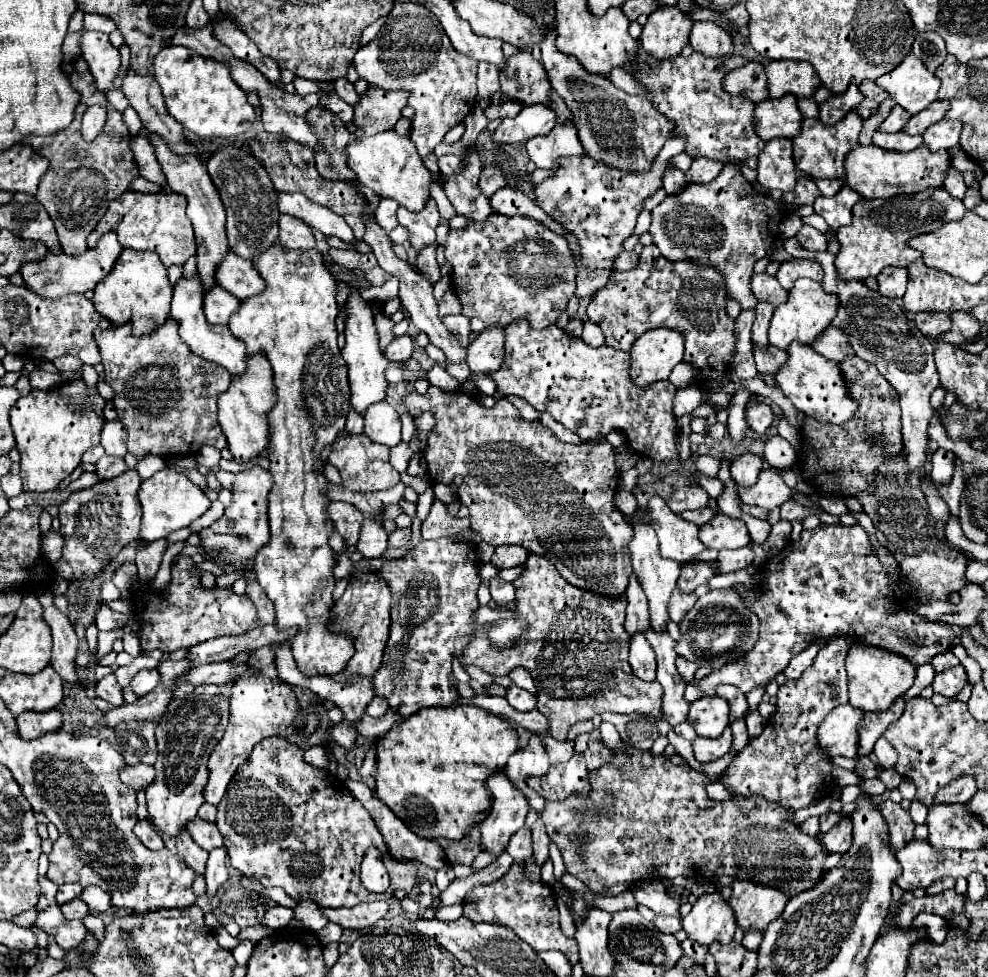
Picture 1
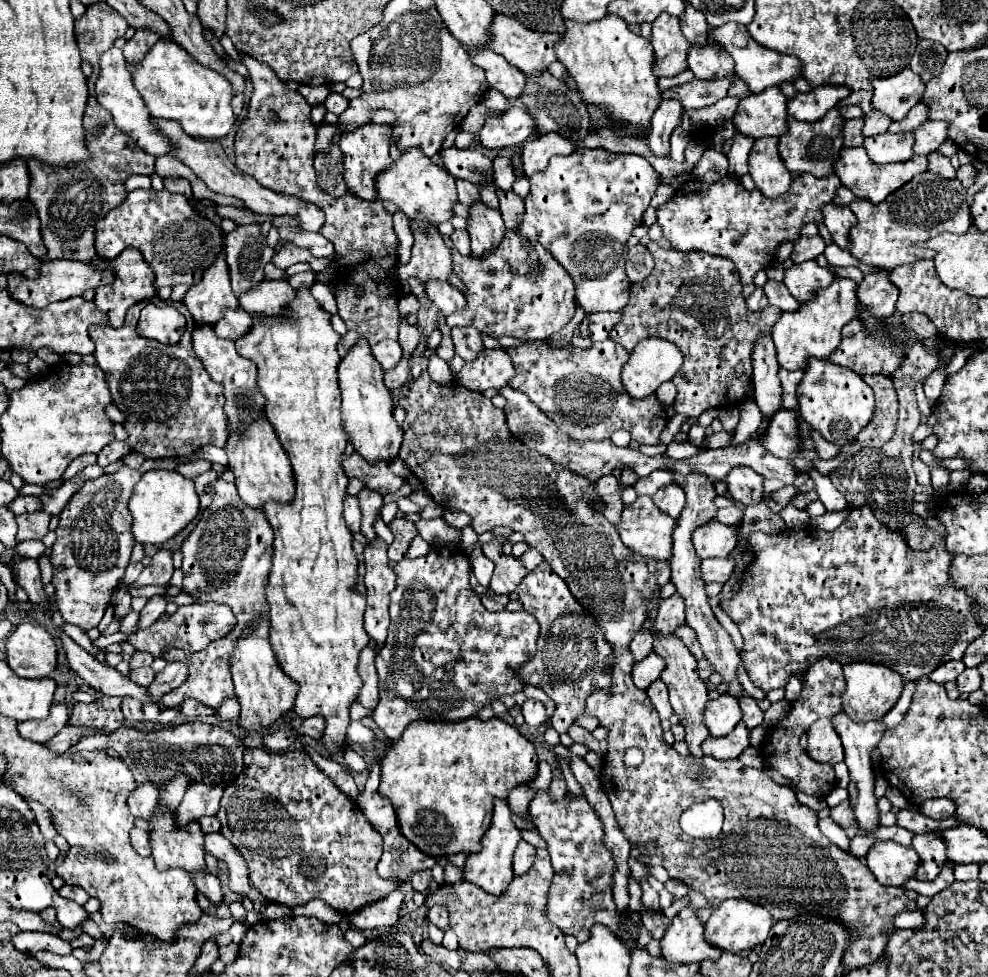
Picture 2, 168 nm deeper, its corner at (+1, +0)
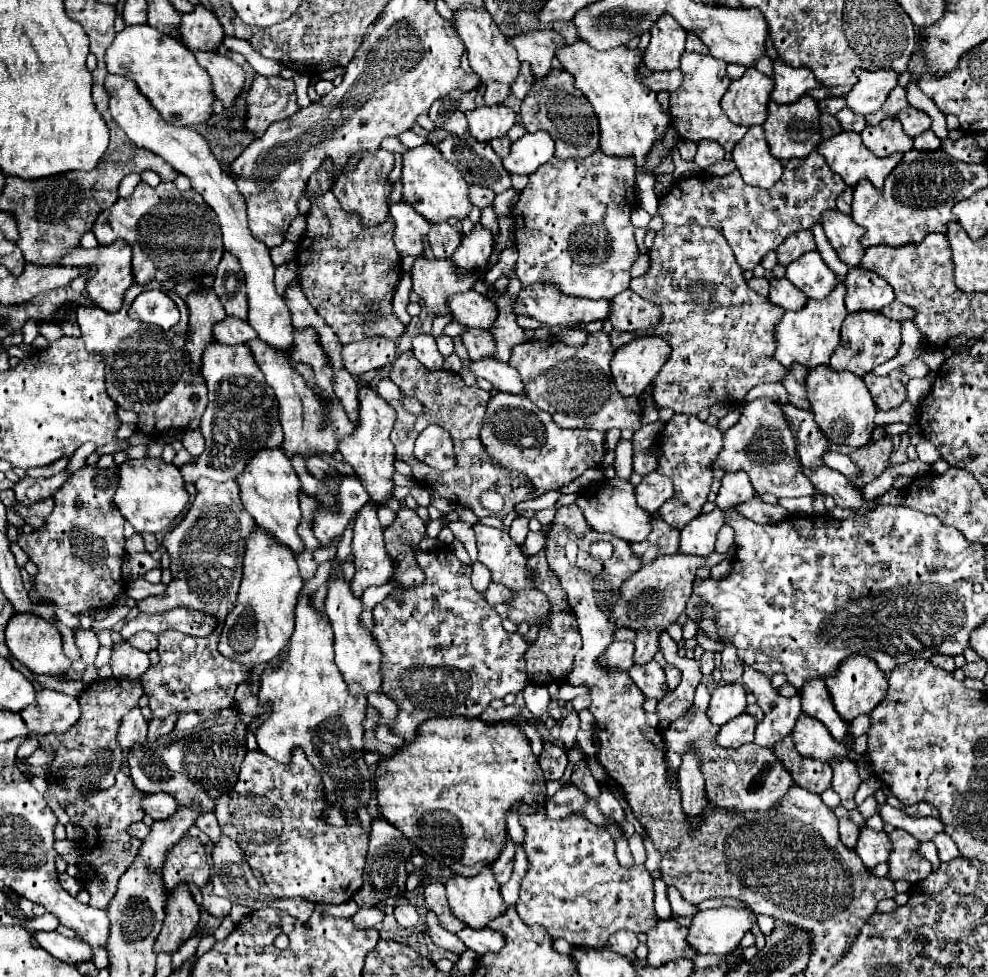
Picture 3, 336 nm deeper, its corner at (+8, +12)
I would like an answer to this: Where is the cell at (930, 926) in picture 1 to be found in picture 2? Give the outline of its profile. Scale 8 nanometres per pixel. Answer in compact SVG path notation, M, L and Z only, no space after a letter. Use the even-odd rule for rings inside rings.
M904 911L904 913L898 913L894 919L896 929L918 929L922 925L924 925L922 911Z

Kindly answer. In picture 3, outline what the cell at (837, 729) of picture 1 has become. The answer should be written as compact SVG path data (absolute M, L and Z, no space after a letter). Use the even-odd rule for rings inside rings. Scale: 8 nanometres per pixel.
M805 713L799 715L797 725L791 735L793 735L793 743L795 743L797 751L805 757L819 759L819 761L831 761L833 757L849 757L851 755L841 743L837 743L829 735L827 727L821 721L811 719Z

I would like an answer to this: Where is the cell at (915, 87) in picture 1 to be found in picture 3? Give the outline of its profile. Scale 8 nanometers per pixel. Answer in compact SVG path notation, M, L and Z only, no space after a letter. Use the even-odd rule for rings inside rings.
M857 69L855 73L859 81L845 95L845 99L847 107L861 115L879 111L887 101L887 95L899 85L899 73L895 69L879 69L879 71Z

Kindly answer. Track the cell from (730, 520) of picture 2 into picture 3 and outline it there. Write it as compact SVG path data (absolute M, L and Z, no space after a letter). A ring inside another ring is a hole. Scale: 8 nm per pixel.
M753 497L745 503L739 503L735 507L737 513L749 517L755 523L779 523L781 519L787 517L787 509L785 507L777 507L777 505L767 505L763 503L759 497Z

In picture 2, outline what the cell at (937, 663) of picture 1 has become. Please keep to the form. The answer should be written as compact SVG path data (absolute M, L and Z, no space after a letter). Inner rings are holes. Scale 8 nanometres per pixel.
M948 661L948 663L940 665L936 671L932 671L928 677L936 683L948 683L948 681L954 681L960 675L960 671L964 671L964 669L966 667L962 661Z

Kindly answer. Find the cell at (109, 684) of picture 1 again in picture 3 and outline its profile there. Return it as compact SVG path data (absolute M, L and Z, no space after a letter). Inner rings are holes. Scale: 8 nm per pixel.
M133 707L123 719L117 733L117 743L127 751L131 745L143 743L147 739L147 721L141 715L139 707Z

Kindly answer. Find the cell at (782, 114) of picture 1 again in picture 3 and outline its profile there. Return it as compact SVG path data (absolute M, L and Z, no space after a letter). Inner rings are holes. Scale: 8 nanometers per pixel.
M757 69L745 71L745 75L733 81L721 99L725 115L737 125L763 125L767 119L767 105L775 83L771 77Z

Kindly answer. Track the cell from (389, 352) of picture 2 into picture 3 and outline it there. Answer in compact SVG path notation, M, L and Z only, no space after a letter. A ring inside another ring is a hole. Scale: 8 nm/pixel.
M373 337L343 347L343 365L351 375L361 375L371 369L381 369L393 363L395 357L397 357L395 341L385 337Z

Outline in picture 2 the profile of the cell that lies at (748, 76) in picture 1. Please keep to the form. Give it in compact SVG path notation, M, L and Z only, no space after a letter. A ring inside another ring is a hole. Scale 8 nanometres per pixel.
M730 75L724 79L714 79L714 81L692 79L684 85L676 85L664 91L662 99L676 99L686 111L690 111L690 109L708 107L726 95L736 95L744 99L750 95L750 89L738 75Z

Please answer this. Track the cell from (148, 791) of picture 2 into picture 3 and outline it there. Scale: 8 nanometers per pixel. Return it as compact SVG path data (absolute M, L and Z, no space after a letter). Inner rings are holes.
M143 793L141 809L147 815L151 815L155 821L159 821L159 819L167 819L177 809L177 801L165 793Z

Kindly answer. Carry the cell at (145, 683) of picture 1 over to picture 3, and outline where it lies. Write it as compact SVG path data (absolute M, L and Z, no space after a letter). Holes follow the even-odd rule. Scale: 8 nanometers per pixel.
M127 643L115 645L113 657L111 657L111 669L113 677L117 679L139 679L149 669L149 657L145 651L137 651L135 647L129 647Z

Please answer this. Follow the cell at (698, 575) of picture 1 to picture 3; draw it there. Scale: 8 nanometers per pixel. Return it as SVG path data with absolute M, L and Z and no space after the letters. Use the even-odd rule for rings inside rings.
M659 627L637 631L635 637L635 663L647 663L659 651Z

